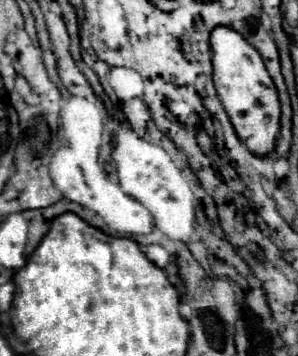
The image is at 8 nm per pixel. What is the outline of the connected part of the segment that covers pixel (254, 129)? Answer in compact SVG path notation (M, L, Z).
M214 27L210 35L212 47L212 79L218 97L240 137L240 141L254 155L268 155L274 151L276 137L280 133L280 101L260 53L232 27Z

